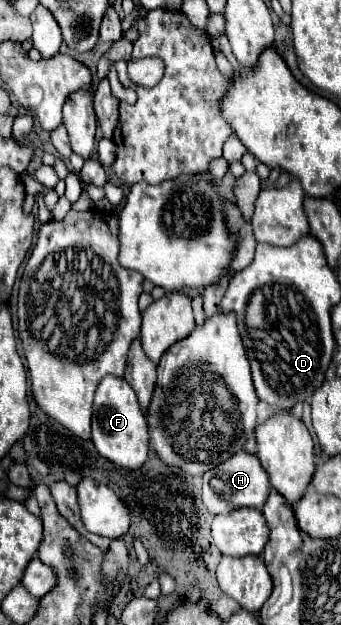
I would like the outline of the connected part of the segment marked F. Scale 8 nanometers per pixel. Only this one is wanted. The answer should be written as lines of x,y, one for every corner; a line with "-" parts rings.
108,375
98,383
92,405
92,441
102,457
112,461
118,469
138,469
148,457
148,429
146,417
140,409
138,397
126,379

